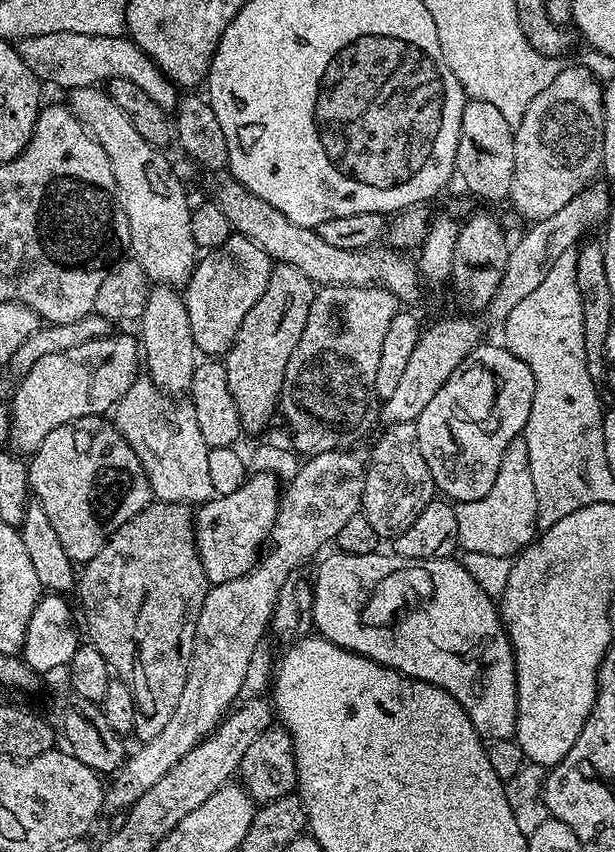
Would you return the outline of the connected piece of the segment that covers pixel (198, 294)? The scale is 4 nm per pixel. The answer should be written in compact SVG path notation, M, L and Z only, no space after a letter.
M229 234L226 242L205 251L197 259L192 277L189 278L187 284L183 285L182 295L186 314L190 314L190 334L194 334L196 347L205 357L219 357L232 347L234 338L238 334L238 326L242 326L242 318L250 314L250 306L258 302L262 290L266 290L266 282L270 282L273 263L273 260L266 254L266 250L262 250L262 246L250 242L250 238L239 234Z

